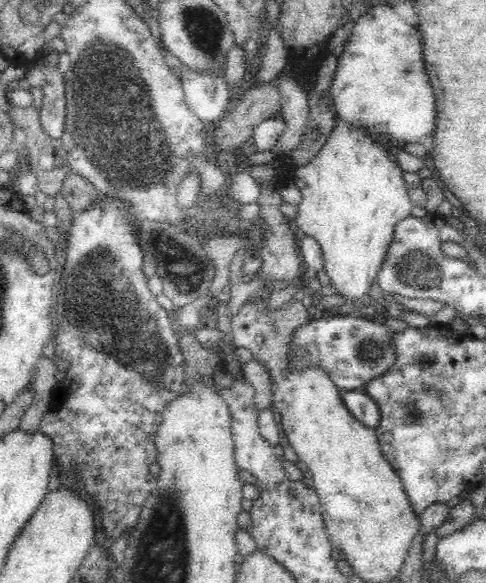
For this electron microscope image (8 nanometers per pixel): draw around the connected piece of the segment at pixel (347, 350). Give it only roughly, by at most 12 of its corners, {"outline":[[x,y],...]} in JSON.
{"outline":[[372,317],[300,326],[288,371],[322,369],[341,391],[388,372],[395,333]]}

